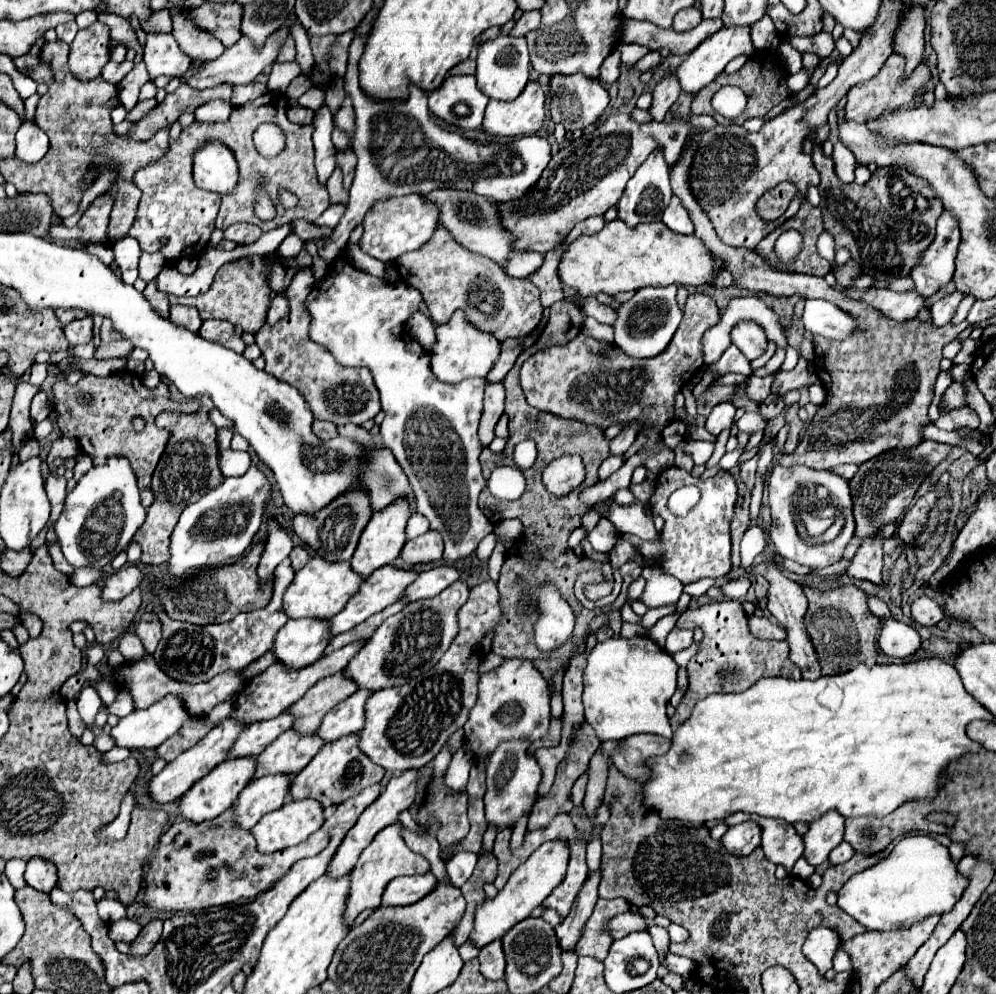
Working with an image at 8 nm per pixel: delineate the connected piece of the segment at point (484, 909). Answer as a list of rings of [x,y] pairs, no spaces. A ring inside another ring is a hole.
[[[564,840],[544,842],[520,868],[514,870],[514,874],[510,876],[510,880],[498,892],[496,898],[486,900],[484,904],[480,904],[476,908],[476,926],[474,926],[472,934],[470,934],[470,940],[478,948],[482,948],[482,946],[490,944],[492,940],[502,938],[520,920],[528,918],[530,912],[534,908],[538,908],[544,902],[544,898],[554,890],[554,886],[558,886],[564,880],[568,860],[570,860],[570,848],[568,848],[568,844]]]

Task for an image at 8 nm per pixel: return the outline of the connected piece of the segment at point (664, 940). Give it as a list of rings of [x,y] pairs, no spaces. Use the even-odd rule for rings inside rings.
[[[650,926],[650,928],[648,928],[648,934],[652,936],[652,940],[654,940],[654,946],[656,946],[658,954],[666,956],[668,946],[670,946],[670,936],[668,936],[668,932],[664,932],[664,928],[662,928],[662,926]]]

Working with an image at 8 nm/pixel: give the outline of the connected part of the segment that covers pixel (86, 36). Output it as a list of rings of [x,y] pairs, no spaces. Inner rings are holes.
[[[102,22],[78,30],[74,42],[70,44],[70,72],[80,82],[90,82],[100,76],[102,68],[110,60],[110,30]]]

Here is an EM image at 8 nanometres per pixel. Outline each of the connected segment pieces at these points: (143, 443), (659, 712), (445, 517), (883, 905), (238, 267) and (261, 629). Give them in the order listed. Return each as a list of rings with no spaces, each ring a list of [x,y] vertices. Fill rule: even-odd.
[[[126,372],[126,376],[120,374],[120,376],[110,376],[110,378],[86,376],[76,386],[68,386],[66,380],[58,380],[54,384],[52,406],[58,414],[60,430],[66,436],[76,438],[80,442],[82,450],[92,456],[96,466],[106,464],[106,460],[110,460],[112,456],[122,456],[122,458],[130,460],[132,470],[138,478],[142,506],[150,506],[154,500],[154,494],[150,490],[150,478],[152,478],[152,472],[154,472],[158,460],[162,458],[162,454],[166,450],[168,440],[170,440],[170,432],[164,428],[158,428],[154,422],[158,412],[172,410],[172,404],[168,398],[168,386],[162,384],[160,388],[150,390],[138,380],[132,382],[130,372]],[[156,392],[158,392],[158,396],[154,398]],[[84,394],[90,394],[92,400],[84,402],[82,400]],[[138,414],[146,420],[146,428],[140,434],[136,434],[130,428],[130,418],[138,416]]]
[[[648,636],[636,638],[610,638],[594,646],[588,656],[588,666],[584,670],[584,714],[586,722],[596,730],[600,742],[606,740],[622,740],[632,734],[660,734],[664,738],[672,738],[670,718],[666,714],[666,704],[676,692],[676,678],[678,678],[678,664],[674,656],[662,650],[654,640]]]
[[[346,256],[340,262],[332,264],[326,280],[318,280],[312,292],[306,298],[306,308],[312,316],[310,336],[312,340],[328,346],[336,360],[344,366],[366,366],[374,376],[374,384],[380,390],[380,402],[386,412],[384,422],[380,424],[380,444],[386,446],[394,458],[404,468],[408,482],[414,488],[416,512],[424,514],[432,530],[438,530],[444,538],[444,562],[452,564],[458,558],[470,556],[478,542],[494,530],[494,524],[478,508],[478,494],[486,486],[482,478],[478,456],[482,444],[478,440],[478,422],[482,416],[482,398],[484,398],[484,378],[468,378],[460,384],[440,382],[430,368],[430,354],[418,342],[406,333],[406,320],[420,310],[422,294],[404,284],[384,284],[380,278],[356,268]]]
[[[916,834],[904,836],[890,856],[854,874],[840,888],[838,906],[866,930],[908,930],[928,916],[950,912],[966,886],[968,876],[958,872],[948,848],[930,836]]]
[[[250,254],[232,262],[226,262],[216,278],[214,284],[210,286],[210,290],[202,296],[196,298],[176,298],[170,296],[170,304],[188,304],[188,306],[196,306],[200,316],[206,318],[222,318],[228,320],[234,326],[240,326],[244,332],[252,332],[256,334],[264,320],[266,320],[266,312],[268,306],[272,302],[272,288],[268,286],[268,274],[272,270],[272,264],[268,260],[268,256],[258,256],[258,254]]]
[[[286,558],[274,572],[274,592],[266,608],[252,610],[238,614],[232,622],[226,624],[208,624],[208,626],[196,626],[188,622],[176,622],[170,620],[166,612],[156,608],[156,614],[160,614],[160,622],[164,626],[160,646],[154,652],[154,658],[158,666],[174,680],[178,682],[208,682],[216,674],[226,670],[242,670],[250,666],[254,660],[258,660],[262,654],[272,650],[274,638],[278,630],[288,622],[288,614],[282,608],[282,596],[286,588],[290,586],[294,578],[294,570],[290,566],[290,560]]]

